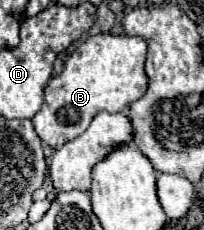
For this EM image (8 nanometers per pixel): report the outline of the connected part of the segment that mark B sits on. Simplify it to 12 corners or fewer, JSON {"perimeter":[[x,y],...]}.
{"perimeter":[[97,34],[65,60],[33,116],[61,148],[147,90],[147,44]]}

